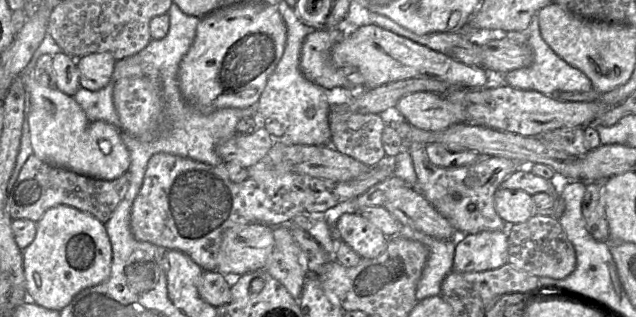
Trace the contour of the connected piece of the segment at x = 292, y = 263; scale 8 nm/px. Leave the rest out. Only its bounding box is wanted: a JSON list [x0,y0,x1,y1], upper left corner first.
[265,225,307,299]

